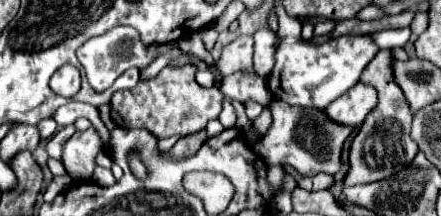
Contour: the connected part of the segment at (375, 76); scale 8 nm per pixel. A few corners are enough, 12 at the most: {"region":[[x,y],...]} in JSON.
{"region":[[380,49],[362,73],[378,89],[350,149],[344,185],[374,183],[412,163],[412,113]]}

